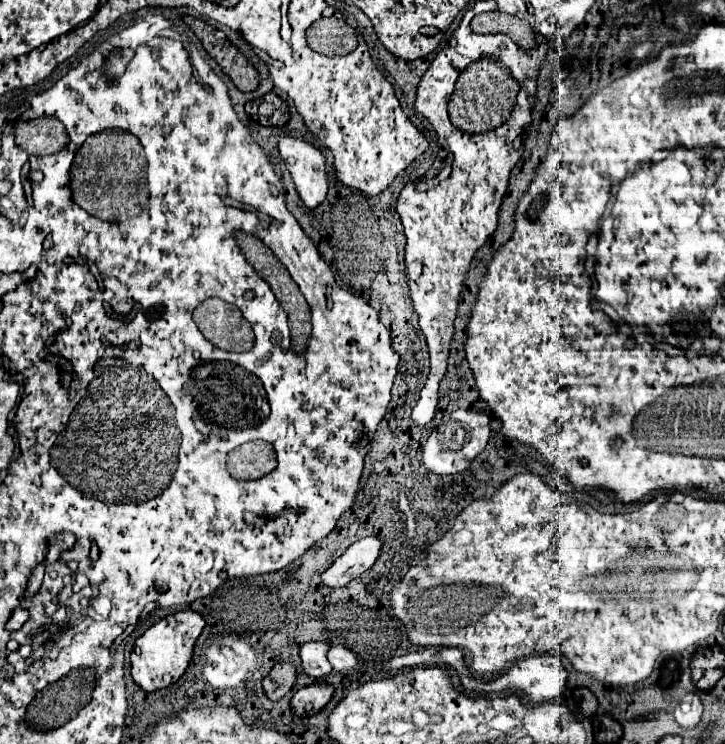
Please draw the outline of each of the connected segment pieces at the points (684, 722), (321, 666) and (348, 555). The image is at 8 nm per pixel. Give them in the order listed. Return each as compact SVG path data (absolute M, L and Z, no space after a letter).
M693 692L685 694L675 708L675 720L679 722L681 728L695 728L701 720L701 714L703 714L703 704L699 696Z
M307 642L301 646L301 660L303 660L303 670L307 676L311 678L325 678L333 668L327 660L327 650L329 644L327 642Z
M367 536L351 544L347 552L339 556L325 574L321 574L323 584L331 588L349 584L351 580L355 580L357 576L361 576L365 570L369 570L375 564L375 560L381 554L381 546L383 542L377 536Z

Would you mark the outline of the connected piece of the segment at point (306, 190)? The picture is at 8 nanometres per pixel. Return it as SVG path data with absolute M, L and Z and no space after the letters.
M285 136L279 140L279 154L291 172L303 204L317 208L327 196L327 172L321 150L299 138Z

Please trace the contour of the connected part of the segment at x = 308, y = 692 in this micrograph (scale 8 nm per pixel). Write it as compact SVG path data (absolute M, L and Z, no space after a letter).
M317 682L317 684L309 684L301 690L297 690L293 694L291 700L291 708L295 714L305 716L305 714L317 714L333 696L335 688L327 682Z

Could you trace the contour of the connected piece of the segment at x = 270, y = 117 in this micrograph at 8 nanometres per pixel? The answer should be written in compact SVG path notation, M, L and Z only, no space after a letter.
M267 94L263 98L251 100L245 104L247 116L261 126L283 126L289 120L289 108L285 100L275 94Z

